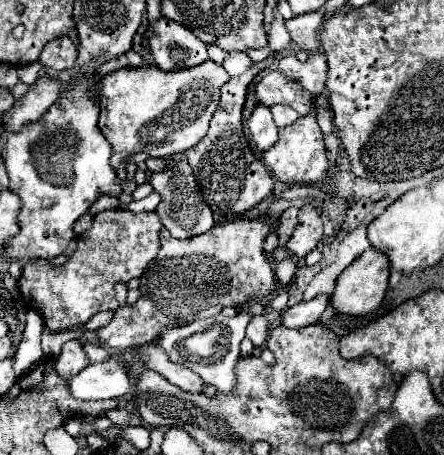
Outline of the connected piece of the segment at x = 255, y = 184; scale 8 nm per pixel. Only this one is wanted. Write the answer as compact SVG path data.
M271 52L263 62L253 64L241 76L235 76L227 84L223 84L221 100L213 114L207 136L197 146L185 152L185 158L193 168L195 180L205 196L205 202L213 208L215 214L243 214L249 208L255 208L273 190L273 178L269 170L263 166L263 162L259 160L259 156L249 148L241 124L247 88L261 70L273 64L273 60L275 60L275 52Z

